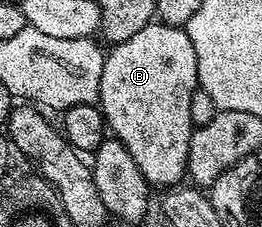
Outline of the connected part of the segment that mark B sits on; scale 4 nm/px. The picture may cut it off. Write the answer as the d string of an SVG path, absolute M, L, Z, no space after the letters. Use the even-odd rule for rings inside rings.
M151 23L105 54L98 105L106 117L107 130L128 147L132 159L136 159L136 167L140 167L140 175L144 175L151 187L177 186L183 180L181 177L187 176L190 134L196 128L192 123L192 95L197 88L196 47L192 47L192 39L188 39L185 28Z

